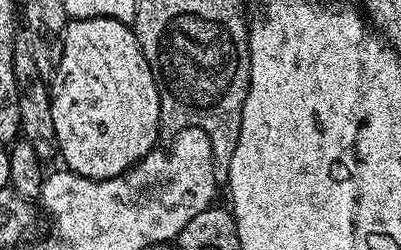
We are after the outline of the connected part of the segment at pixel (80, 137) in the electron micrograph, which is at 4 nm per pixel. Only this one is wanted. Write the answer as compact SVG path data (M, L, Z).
M107 17L71 20L64 31L64 55L49 86L58 151L61 160L66 160L65 168L69 172L107 181L131 169L159 144L160 99L156 79L148 67L148 59L144 59L144 51L133 28L127 22Z

